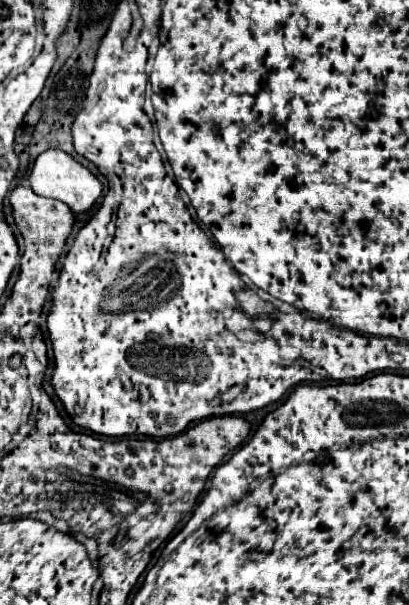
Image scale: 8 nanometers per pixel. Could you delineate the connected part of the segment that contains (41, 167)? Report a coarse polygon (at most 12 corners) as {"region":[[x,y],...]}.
{"region":[[55,148],[39,154],[29,184],[39,196],[89,210],[103,184]]}

